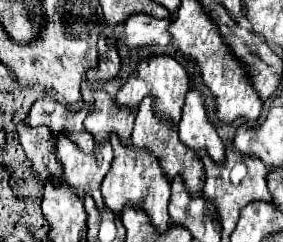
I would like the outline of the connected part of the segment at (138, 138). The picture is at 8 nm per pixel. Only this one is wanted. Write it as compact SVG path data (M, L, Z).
M145 96L145 100L141 100L141 104L137 108L131 142L135 148L145 148L145 150L153 152L159 158L159 164L169 178L181 174L185 178L185 186L191 194L197 194L201 190L203 180L205 180L205 168L201 166L201 158L197 156L195 150L185 148L185 144L177 138L177 126L167 126L163 122L163 118L157 118L157 114L153 112L153 98L149 98L149 96Z

